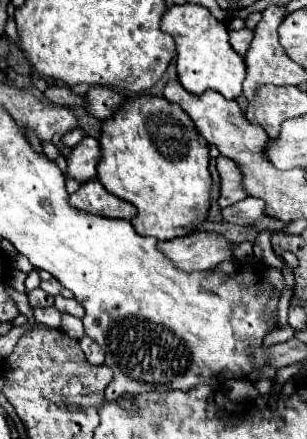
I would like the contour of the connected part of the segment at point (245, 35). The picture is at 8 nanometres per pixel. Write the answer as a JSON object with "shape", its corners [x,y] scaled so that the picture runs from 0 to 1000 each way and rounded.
{"shape":[[[818,66],[746,71],[746,98],[752,98],[752,107],[759,107],[785,130],[798,130],[818,93],[824,93],[824,71],[818,71]]]}

